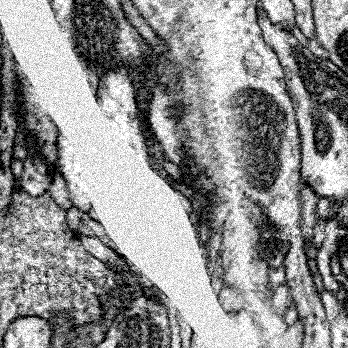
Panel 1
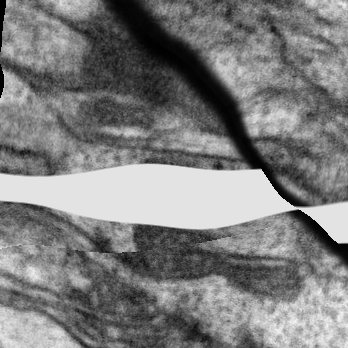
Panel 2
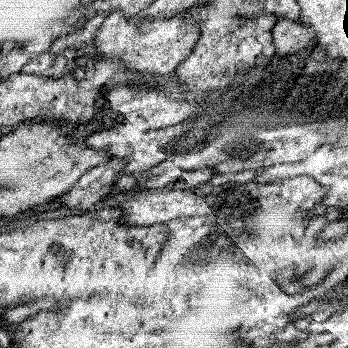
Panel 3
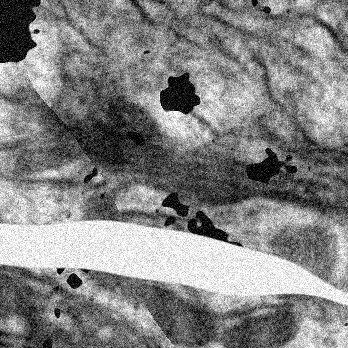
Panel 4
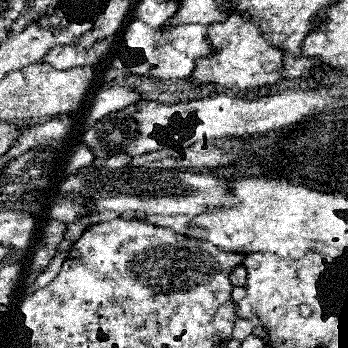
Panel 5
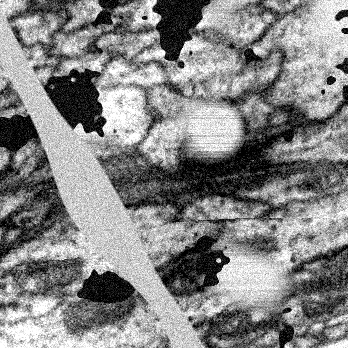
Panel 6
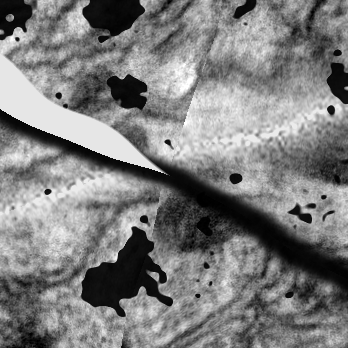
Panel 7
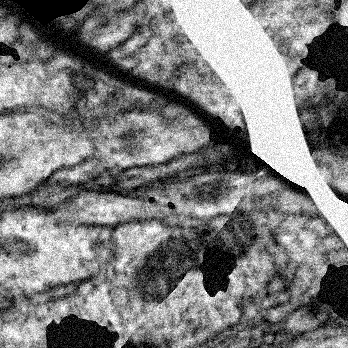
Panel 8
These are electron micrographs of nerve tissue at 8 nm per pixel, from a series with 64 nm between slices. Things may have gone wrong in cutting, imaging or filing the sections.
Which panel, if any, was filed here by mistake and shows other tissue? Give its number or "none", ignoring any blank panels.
1

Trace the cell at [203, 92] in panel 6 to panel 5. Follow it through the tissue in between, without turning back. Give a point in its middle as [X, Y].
[288, 8]

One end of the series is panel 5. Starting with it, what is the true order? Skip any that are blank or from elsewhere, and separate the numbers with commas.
5, 7, 8, 3, 2, 4, 6

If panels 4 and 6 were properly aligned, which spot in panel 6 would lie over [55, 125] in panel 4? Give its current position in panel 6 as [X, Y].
[274, 152]

